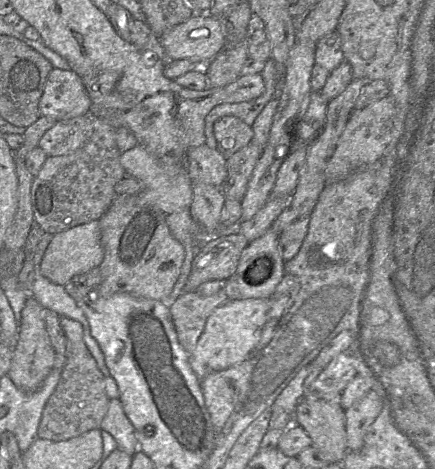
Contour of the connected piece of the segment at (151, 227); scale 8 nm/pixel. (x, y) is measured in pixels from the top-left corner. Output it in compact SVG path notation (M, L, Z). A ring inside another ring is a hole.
M137 195L116 196L109 209L98 220L100 241L104 250L104 258L99 268L101 282L98 293L102 297L110 297L115 293L128 293L133 296L166 301L180 275L185 250L182 244L170 233L165 221L166 215L157 207L142 204Z

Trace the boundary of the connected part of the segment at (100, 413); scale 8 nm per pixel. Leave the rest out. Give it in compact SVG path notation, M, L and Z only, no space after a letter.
M60 316L60 325L67 337L66 363L56 389L43 409L37 432L38 438L55 442L100 429L110 401L105 392L105 376L84 343L81 324L66 316Z

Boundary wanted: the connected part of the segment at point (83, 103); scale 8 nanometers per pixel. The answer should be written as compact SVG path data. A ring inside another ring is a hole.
M58 68L50 72L39 102L40 117L69 120L88 114L90 106L91 99L77 73Z

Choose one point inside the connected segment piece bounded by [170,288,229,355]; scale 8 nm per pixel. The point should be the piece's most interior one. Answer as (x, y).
(189, 312)

